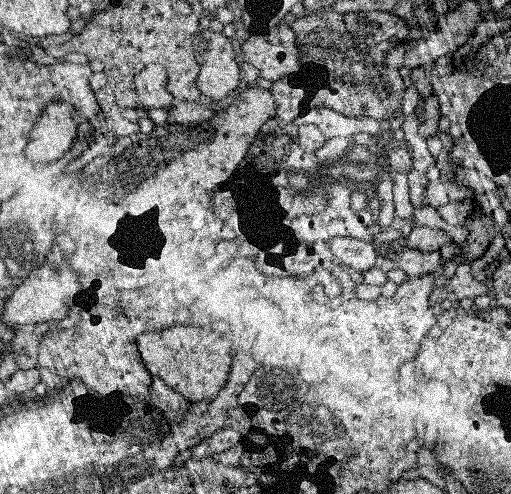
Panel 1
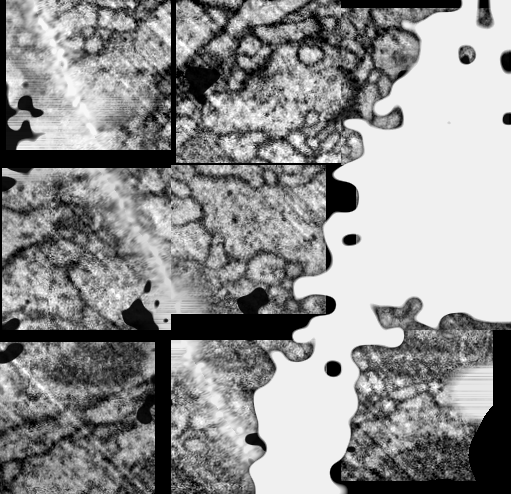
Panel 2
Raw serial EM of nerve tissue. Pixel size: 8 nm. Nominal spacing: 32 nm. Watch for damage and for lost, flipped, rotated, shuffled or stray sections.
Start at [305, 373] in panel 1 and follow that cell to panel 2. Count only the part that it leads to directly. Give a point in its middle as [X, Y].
[217, 260]

